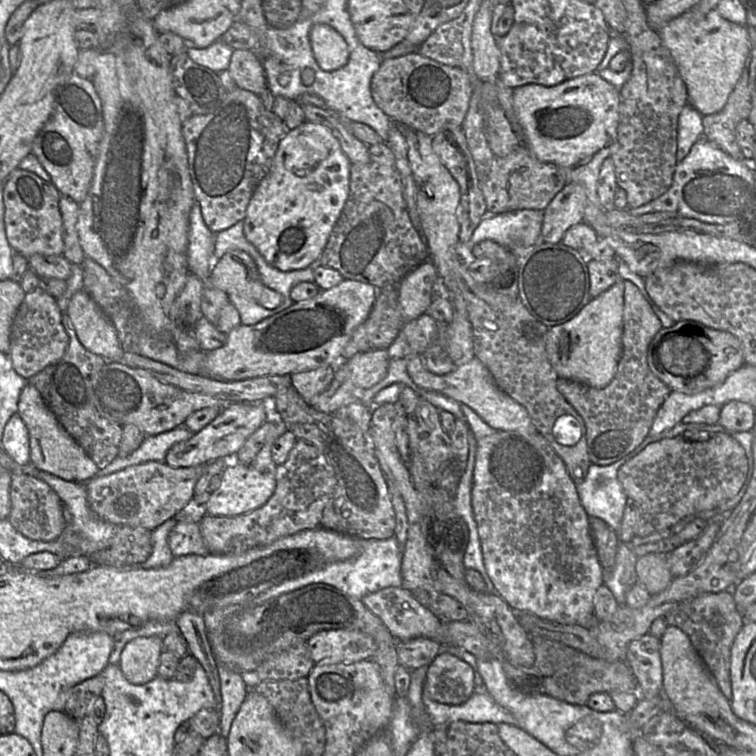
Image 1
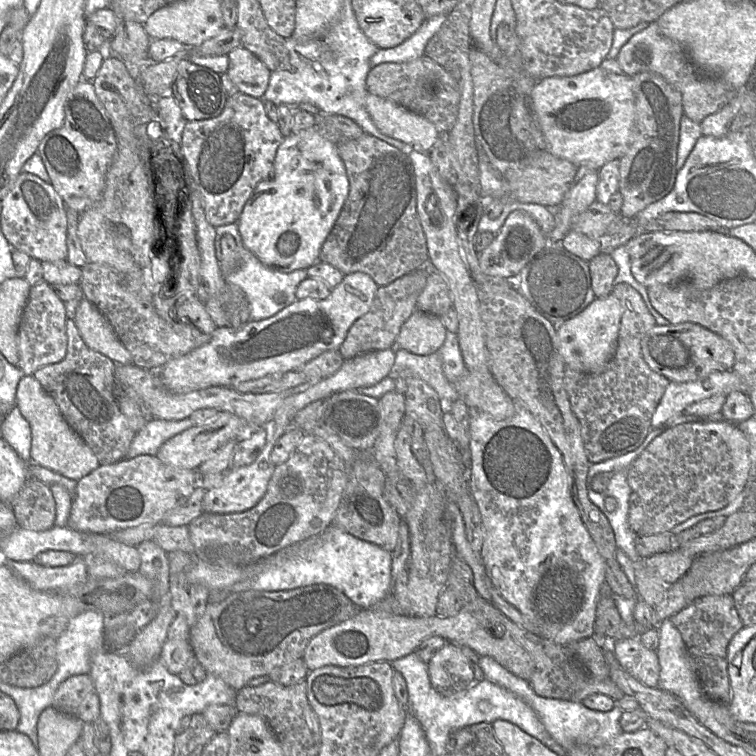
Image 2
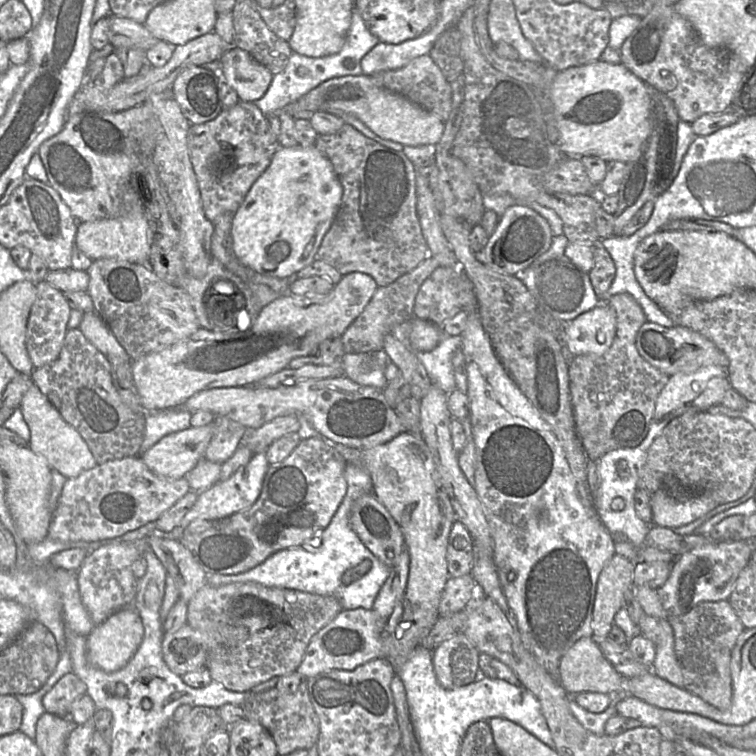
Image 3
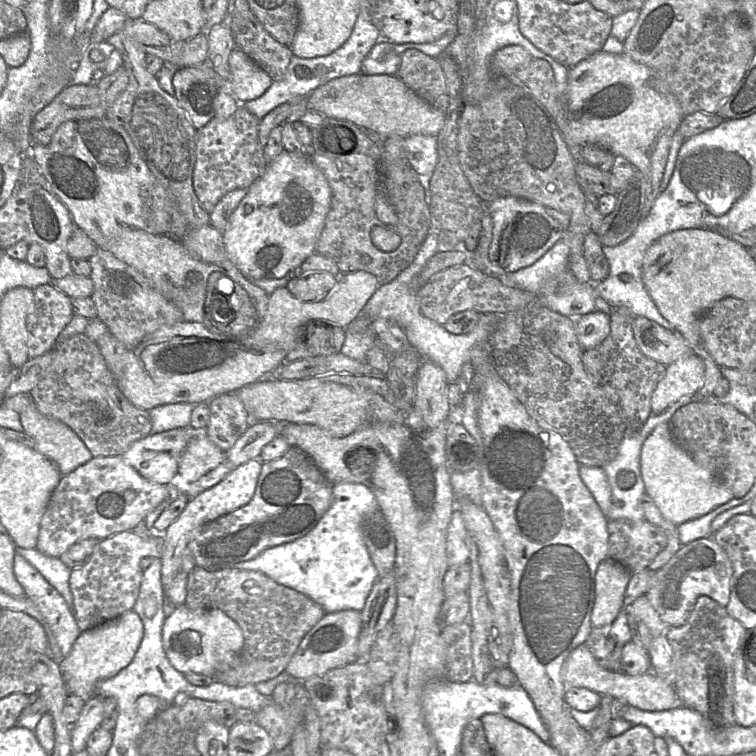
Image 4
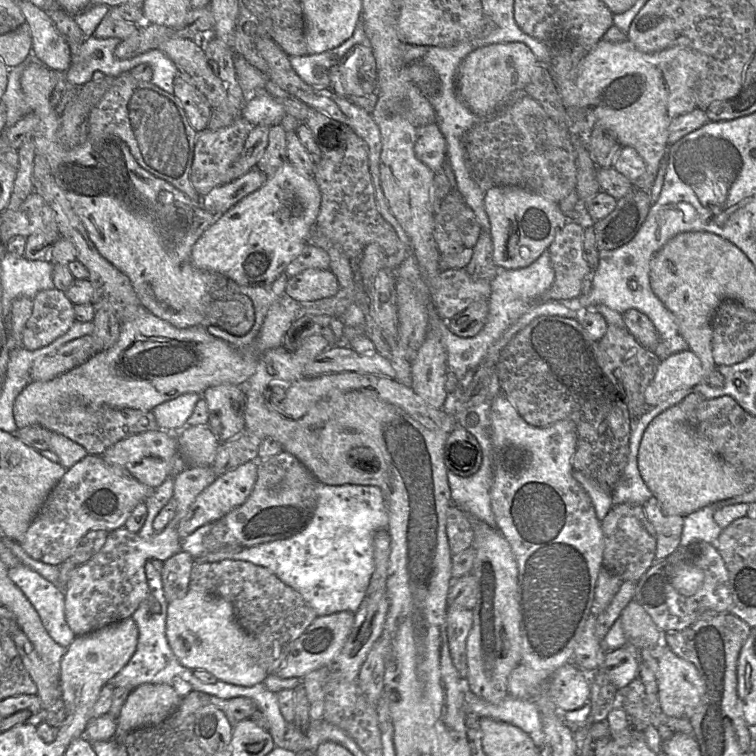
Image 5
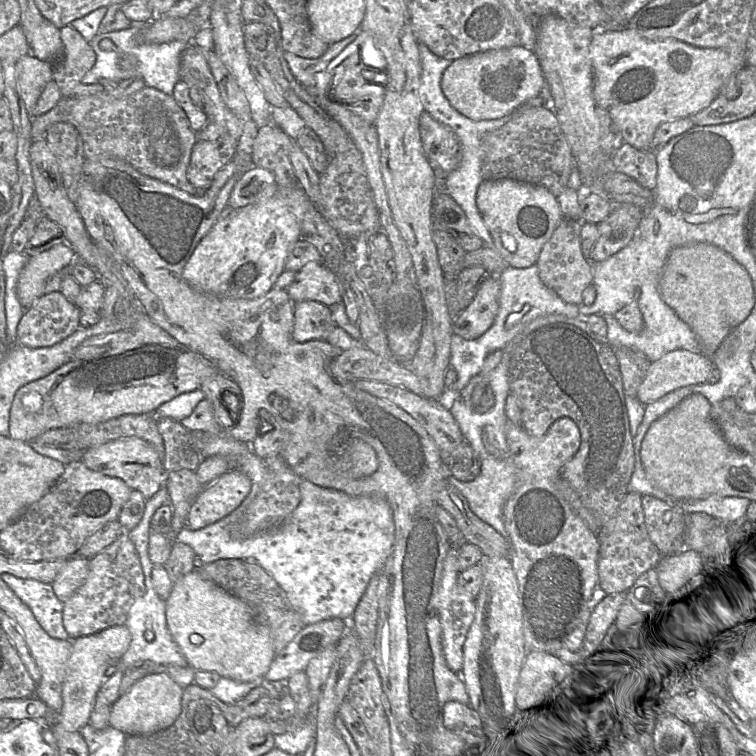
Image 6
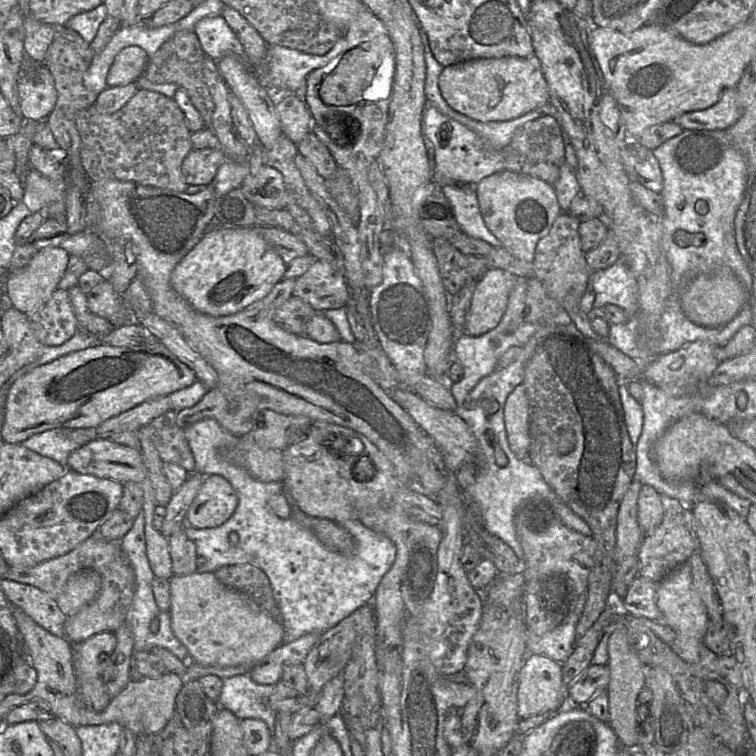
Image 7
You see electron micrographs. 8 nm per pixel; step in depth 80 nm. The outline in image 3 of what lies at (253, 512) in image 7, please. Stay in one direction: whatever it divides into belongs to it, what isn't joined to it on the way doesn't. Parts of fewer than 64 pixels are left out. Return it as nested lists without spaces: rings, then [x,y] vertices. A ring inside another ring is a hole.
[[[347,464],[346,494],[330,523],[300,544],[281,549],[252,569],[236,574],[209,574],[208,583],[222,586],[231,583],[256,582],[275,588],[288,588],[338,599],[344,610],[371,609],[387,580],[390,567],[381,562],[361,541],[349,523],[354,501],[372,492],[372,480],[367,470],[359,464]]]

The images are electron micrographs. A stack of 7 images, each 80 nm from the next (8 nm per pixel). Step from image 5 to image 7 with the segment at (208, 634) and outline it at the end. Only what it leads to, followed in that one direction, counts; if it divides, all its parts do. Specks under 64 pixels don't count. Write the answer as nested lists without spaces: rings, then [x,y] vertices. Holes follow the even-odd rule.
[[[193,572],[170,579],[171,628],[174,635],[187,648],[189,660],[204,666],[253,666],[283,643],[284,629],[250,596],[221,583],[213,573]]]

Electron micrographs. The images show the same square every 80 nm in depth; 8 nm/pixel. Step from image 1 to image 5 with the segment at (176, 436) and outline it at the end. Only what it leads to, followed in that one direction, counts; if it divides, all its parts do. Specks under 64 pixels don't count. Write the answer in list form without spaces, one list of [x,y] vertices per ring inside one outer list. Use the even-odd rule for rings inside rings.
[[[186,393],[154,407],[151,412],[155,416],[159,429],[172,432],[182,430],[187,426],[187,419],[201,398],[201,394]]]

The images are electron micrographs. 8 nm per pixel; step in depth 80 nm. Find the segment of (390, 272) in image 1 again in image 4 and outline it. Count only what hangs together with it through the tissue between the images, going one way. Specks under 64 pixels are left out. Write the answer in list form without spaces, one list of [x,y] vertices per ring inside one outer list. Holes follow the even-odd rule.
[[[325,117],[318,126],[311,129],[311,133],[314,148],[313,162],[325,175],[332,193],[330,209],[317,241],[316,251],[331,259],[338,267],[340,273],[365,270],[374,274],[380,284],[391,282],[412,263],[430,232],[430,214],[426,189],[424,189],[426,202],[418,202],[416,207],[407,208],[406,212],[402,212],[398,216],[398,222],[393,224],[393,230],[401,237],[399,246],[395,250],[383,251],[374,244],[371,236],[371,231],[375,226],[388,224],[383,223],[376,212],[380,197],[390,203],[387,195],[386,165],[383,160],[383,150],[380,143],[375,142],[365,130],[355,123],[337,118]]]

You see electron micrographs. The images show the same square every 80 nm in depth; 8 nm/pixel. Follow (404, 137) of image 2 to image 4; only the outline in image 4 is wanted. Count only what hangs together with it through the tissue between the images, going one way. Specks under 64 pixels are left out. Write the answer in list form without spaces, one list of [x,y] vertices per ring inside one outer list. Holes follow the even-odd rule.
[[[353,74],[341,76],[319,86],[300,99],[282,104],[266,114],[259,123],[258,141],[261,147],[265,147],[270,131],[286,122],[300,120],[300,117],[308,111],[318,111],[326,117],[348,120],[357,126],[363,126],[373,133],[384,136],[399,135],[408,137],[412,134],[424,134],[437,137],[446,121],[446,114],[432,106],[421,96],[410,89],[401,79],[388,74]]]

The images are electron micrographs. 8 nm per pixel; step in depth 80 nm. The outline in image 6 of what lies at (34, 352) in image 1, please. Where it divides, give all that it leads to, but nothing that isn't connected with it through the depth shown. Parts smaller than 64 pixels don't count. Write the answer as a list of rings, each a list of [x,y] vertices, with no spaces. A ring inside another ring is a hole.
[[[60,292],[39,297],[24,314],[17,329],[17,343],[29,348],[53,346],[79,327],[80,309]]]

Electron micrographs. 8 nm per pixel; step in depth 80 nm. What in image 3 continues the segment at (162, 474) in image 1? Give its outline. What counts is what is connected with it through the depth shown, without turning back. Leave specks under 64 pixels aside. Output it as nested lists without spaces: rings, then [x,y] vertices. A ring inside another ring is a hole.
[[[140,455],[97,463],[77,477],[66,480],[52,513],[47,537],[62,542],[101,542],[116,538],[148,522],[157,521],[166,510],[189,491],[190,485],[185,476],[178,479],[161,477],[147,467]]]

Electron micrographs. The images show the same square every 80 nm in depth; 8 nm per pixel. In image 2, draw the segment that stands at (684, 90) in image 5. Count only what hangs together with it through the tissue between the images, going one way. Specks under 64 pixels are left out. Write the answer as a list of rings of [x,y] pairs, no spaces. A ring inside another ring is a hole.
[[[601,66],[574,76],[554,76],[538,81],[529,100],[532,111],[546,141],[546,149],[556,157],[581,166],[600,170],[612,160],[620,159],[628,150],[635,119],[632,76],[616,74]]]

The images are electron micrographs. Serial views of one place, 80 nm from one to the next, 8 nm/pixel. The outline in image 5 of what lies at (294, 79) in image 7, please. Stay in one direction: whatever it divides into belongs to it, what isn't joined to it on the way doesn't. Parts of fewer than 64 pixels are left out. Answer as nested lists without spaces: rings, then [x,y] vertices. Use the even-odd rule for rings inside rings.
[[[360,21],[352,35],[339,46],[317,54],[289,56],[294,72],[307,84],[316,87],[330,85],[330,69],[337,65],[354,46],[367,43],[364,27]]]

